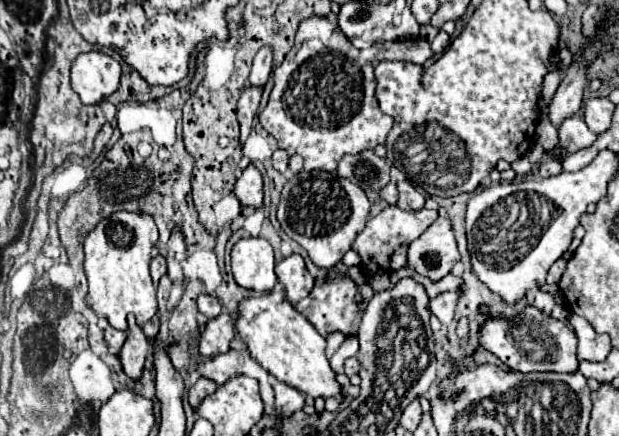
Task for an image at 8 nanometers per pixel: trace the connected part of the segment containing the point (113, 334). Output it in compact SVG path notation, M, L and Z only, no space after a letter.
M106 326L106 330L104 330L104 342L106 342L110 354L118 354L120 348L122 348L122 344L124 344L124 340L126 340L126 332L120 332L120 330L112 328L112 326Z

